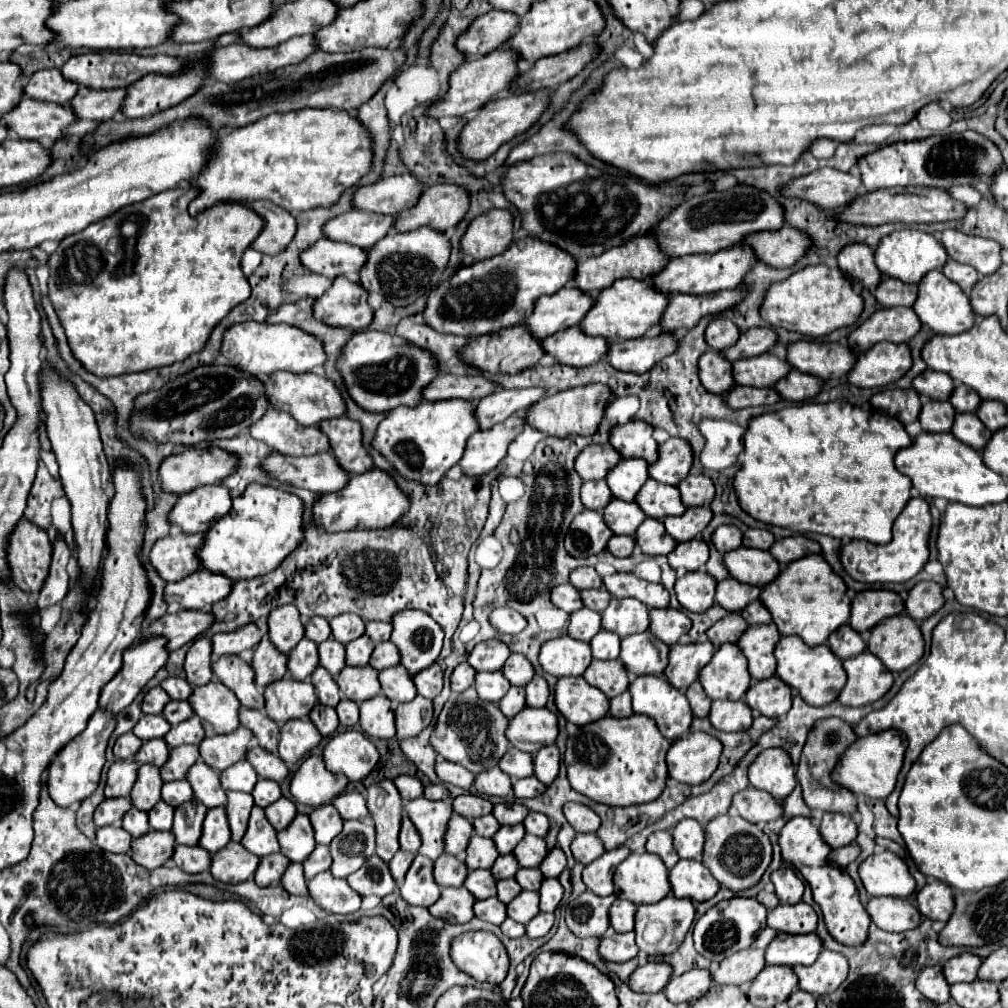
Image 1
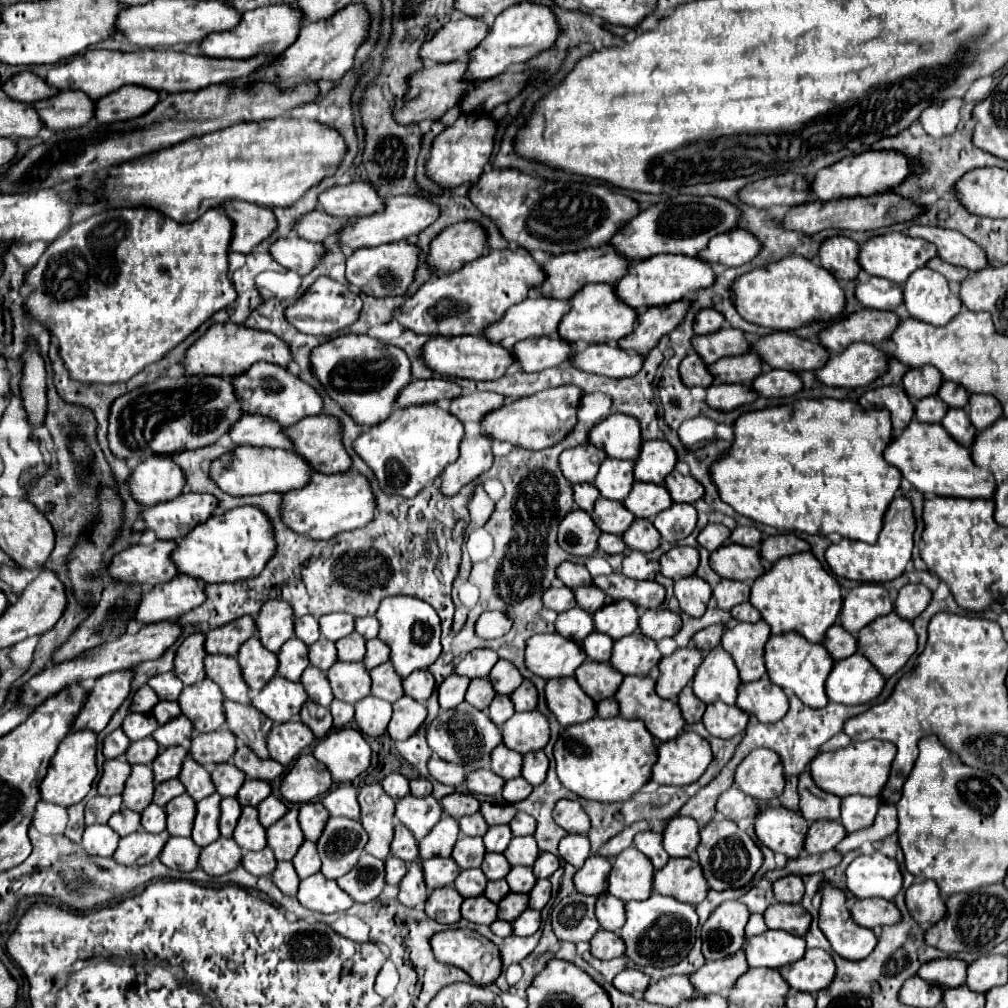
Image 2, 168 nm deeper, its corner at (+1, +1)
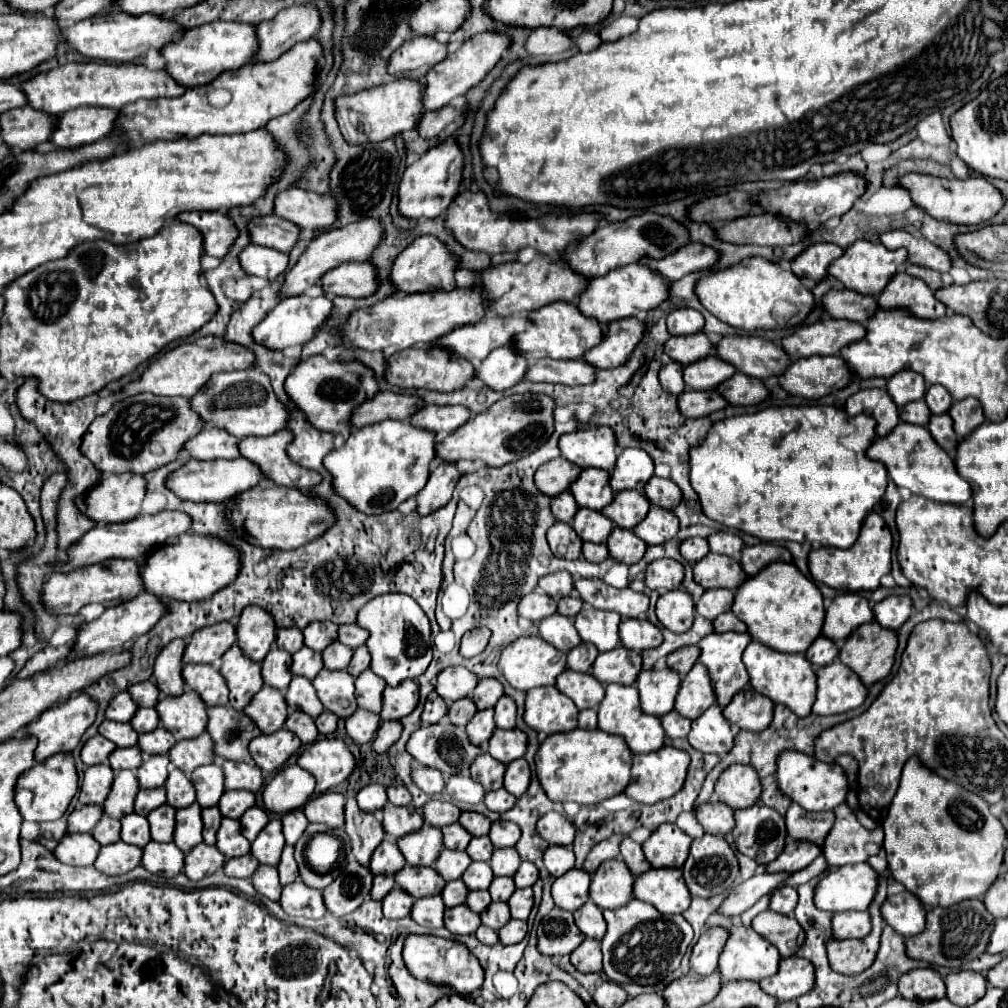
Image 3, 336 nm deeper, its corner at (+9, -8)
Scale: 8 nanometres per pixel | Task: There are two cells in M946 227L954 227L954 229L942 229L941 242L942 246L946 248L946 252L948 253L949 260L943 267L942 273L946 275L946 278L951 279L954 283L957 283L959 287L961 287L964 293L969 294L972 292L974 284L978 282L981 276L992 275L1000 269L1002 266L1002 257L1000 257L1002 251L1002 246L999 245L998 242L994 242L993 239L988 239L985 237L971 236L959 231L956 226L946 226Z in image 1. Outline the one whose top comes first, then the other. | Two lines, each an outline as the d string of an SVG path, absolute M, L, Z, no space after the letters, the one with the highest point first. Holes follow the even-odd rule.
M946 226L946 227L954 227L954 229L942 229L941 242L942 246L946 248L946 252L948 253L949 258L954 260L954 262L962 263L963 265L970 265L970 267L974 267L975 271L978 271L979 276L987 276L992 275L1000 269L1002 266L1002 257L1000 257L1002 251L1002 246L999 245L998 242L994 242L993 239L988 239L985 237L971 236L959 231L956 226Z
M949 258L945 267L941 270L942 273L946 275L946 278L951 279L954 283L957 283L957 285L959 285L962 291L966 294L972 292L974 284L981 278L978 271L975 271L974 267L954 262L951 258Z

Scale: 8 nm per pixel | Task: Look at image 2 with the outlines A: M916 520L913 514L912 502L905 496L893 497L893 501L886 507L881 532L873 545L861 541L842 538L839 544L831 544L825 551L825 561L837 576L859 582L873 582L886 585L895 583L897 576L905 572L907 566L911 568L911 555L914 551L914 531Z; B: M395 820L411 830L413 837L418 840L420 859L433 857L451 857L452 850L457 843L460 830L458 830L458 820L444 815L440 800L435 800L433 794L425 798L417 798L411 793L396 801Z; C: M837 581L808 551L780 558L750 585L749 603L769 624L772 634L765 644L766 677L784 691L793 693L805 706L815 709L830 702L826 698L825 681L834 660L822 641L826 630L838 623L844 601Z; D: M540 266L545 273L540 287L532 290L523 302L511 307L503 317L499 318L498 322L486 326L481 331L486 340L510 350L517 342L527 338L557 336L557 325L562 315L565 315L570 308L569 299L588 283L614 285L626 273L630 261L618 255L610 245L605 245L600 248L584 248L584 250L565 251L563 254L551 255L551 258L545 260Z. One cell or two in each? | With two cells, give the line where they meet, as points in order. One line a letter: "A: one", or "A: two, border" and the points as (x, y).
A: one
B: two, border (443, 814), (432, 828), (418, 841)
C: two, border (772, 636), (796, 632), (809, 641), (821, 643)
D: two, border (536, 291), (549, 298), (566, 299), (568, 301)

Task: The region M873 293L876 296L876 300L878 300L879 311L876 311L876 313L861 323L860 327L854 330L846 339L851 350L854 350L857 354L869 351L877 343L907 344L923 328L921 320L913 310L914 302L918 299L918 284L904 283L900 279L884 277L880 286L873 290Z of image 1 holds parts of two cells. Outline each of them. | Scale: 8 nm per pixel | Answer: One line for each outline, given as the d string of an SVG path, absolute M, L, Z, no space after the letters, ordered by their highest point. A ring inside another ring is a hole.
M887 278L873 290L876 300L881 308L910 307L918 299L918 284L909 284L900 279Z
M910 307L879 308L846 339L857 354L869 351L877 343L905 343L923 328L918 315Z

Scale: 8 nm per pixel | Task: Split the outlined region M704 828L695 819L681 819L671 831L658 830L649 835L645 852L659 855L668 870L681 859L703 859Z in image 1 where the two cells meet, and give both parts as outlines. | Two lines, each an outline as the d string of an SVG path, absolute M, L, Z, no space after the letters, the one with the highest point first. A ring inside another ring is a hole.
M681 819L671 829L673 845L681 859L703 859L704 828L695 819Z
M658 830L651 833L644 851L659 855L659 858L661 858L663 863L666 864L666 867L668 867L668 870L674 868L676 863L681 861L678 852L674 849L671 831L668 830Z

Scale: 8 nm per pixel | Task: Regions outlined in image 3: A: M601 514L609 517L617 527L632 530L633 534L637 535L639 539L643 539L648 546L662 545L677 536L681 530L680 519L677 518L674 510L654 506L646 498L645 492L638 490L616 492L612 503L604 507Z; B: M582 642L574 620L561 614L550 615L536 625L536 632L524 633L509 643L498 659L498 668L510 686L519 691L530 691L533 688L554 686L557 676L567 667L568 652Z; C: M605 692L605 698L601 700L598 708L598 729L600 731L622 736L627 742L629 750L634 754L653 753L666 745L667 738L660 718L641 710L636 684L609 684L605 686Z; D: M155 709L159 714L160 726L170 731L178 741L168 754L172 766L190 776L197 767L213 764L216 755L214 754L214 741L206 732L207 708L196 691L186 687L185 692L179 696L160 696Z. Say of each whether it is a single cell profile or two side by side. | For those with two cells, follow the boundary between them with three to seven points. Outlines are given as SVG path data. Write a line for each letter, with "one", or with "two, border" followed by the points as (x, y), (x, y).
A: two, border (653, 505), (643, 518), (632, 530)
B: two, border (536, 631), (545, 641), (567, 653)
C: one
D: two, border (206, 732), (195, 738), (185, 738), (178, 742)

